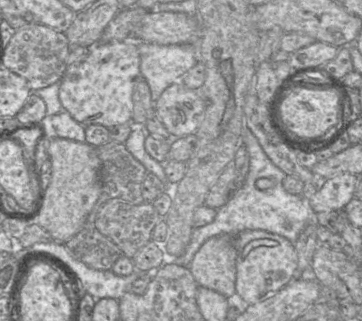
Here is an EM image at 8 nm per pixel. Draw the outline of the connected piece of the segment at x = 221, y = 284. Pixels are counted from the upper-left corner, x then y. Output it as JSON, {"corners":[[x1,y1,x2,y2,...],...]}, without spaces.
{"corners":[[220,234,200,247,189,268,198,286,229,298,236,293,236,260,234,236]]}

